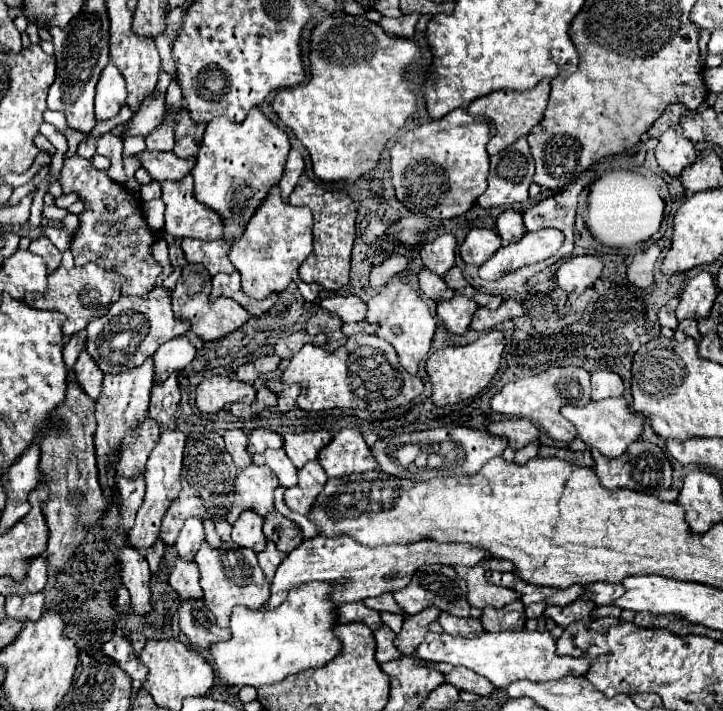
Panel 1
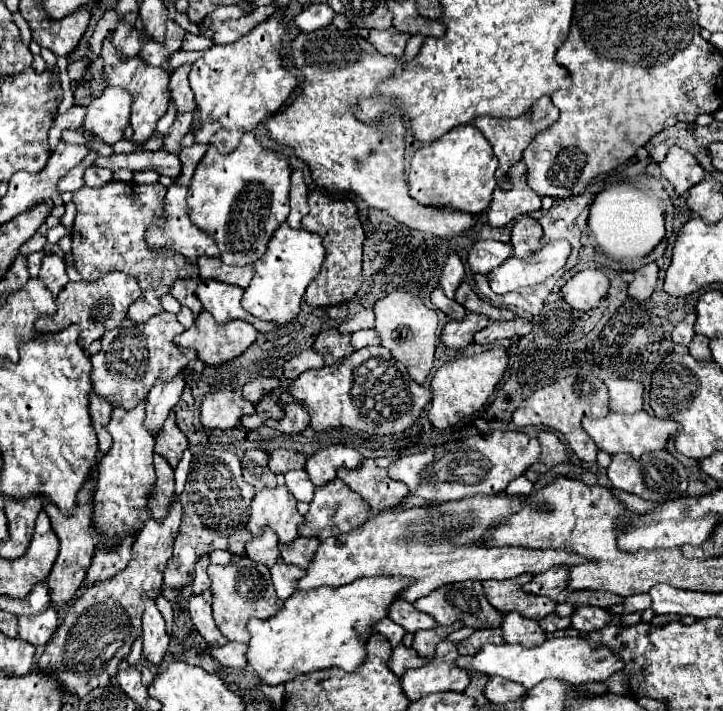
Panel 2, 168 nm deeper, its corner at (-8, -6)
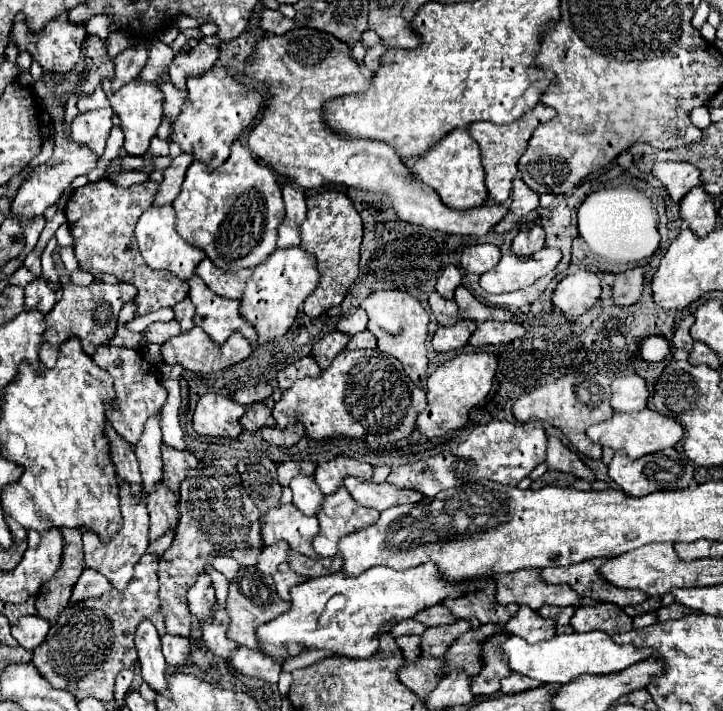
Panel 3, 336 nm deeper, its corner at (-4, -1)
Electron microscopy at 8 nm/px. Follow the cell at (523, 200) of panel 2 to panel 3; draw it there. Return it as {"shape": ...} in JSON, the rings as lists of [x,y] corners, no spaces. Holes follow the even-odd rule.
{"shape":[[[522,178],[514,180],[514,188],[512,188],[512,202],[510,202],[510,212],[494,226],[494,232],[498,234],[506,234],[510,232],[516,224],[522,222],[522,218],[538,208],[538,194],[532,192]]]}

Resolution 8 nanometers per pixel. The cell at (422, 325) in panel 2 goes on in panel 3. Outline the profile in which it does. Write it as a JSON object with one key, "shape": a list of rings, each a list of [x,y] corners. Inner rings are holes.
{"shape":[[[376,290],[362,304],[368,314],[368,330],[378,338],[378,350],[394,356],[404,366],[406,374],[414,384],[426,380],[428,358],[426,358],[426,334],[428,334],[428,314],[422,304],[402,290]]]}

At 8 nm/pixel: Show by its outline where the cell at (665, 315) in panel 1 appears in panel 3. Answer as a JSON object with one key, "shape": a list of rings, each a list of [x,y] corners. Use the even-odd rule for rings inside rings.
{"shape":[[[692,314],[686,316],[686,318],[680,322],[680,326],[676,328],[676,334],[674,334],[674,338],[672,338],[672,342],[674,342],[676,348],[682,348],[682,350],[686,350],[686,352],[692,350],[694,340],[690,338],[690,332],[688,332],[692,324],[694,324],[694,316],[692,316]]]}

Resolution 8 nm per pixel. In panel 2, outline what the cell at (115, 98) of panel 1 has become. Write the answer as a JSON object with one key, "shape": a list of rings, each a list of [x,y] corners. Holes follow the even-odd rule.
{"shape":[[[106,87],[104,93],[88,105],[82,127],[98,135],[104,143],[114,145],[124,137],[124,129],[130,125],[130,105],[132,97],[126,89]]]}

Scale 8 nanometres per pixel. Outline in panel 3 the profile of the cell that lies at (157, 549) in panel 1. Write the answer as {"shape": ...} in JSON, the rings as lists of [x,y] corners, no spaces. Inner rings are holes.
{"shape":[[[162,636],[162,652],[168,664],[172,666],[186,666],[192,664],[190,658],[190,640],[182,636]]]}

